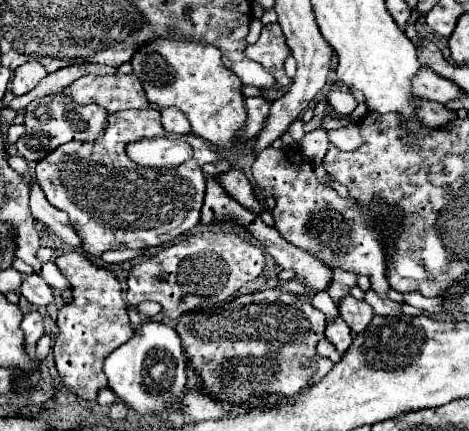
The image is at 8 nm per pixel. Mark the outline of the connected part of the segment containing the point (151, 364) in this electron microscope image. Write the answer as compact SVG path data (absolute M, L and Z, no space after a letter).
M146 319L134 329L134 335L124 345L108 355L104 373L108 377L108 387L136 413L168 415L178 405L180 395L184 395L188 379L182 341L172 327Z

